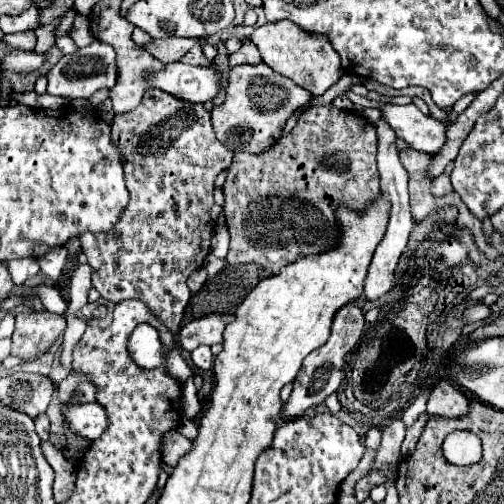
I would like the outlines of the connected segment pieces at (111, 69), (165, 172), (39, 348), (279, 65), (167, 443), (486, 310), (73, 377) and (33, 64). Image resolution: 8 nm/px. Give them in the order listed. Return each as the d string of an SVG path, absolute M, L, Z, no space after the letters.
M95 39L91 45L77 49L71 55L63 55L55 67L47 73L49 85L47 93L59 95L59 97L71 97L71 99L87 99L97 89L111 89L117 83L117 65L115 65L115 51L109 47L109 43L101 43Z
M161 89L145 91L135 111L127 111L113 119L111 139L123 155L125 183L131 193L129 205L121 221L107 233L83 233L79 237L81 251L93 269L93 287L111 303L125 299L139 299L177 335L191 291L187 277L197 271L209 255L209 239L213 233L213 181L231 165L233 153L223 147L211 127L211 115L201 103L185 103Z
M33 311L17 315L17 327L13 333L11 355L19 355L25 361L37 359L47 353L57 335L65 329L65 319L49 311Z
M277 21L277 23L267 23L263 27L257 27L251 35L251 41L259 49L263 63L267 63L273 71L289 77L303 89L309 89L313 97L323 95L343 75L341 59L335 53L335 49L329 45L329 41L321 35L307 35L295 23Z
M171 431L163 437L163 445L161 445L161 455L163 461L171 463L173 467L177 465L177 459L181 459L181 455L187 455L191 447L191 441L185 439L179 431Z
M471 303L465 311L463 311L463 321L465 323L473 323L479 319L487 319L491 315L491 307L485 303Z
M73 372L66 379L59 383L59 399L61 403L66 403L77 384L88 381L87 376L82 373Z
M15 49L11 51L5 61L3 61L3 73L9 73L9 71L17 71L17 73L33 73L37 71L43 61L47 57L43 53L37 53L37 51L21 51L21 49Z

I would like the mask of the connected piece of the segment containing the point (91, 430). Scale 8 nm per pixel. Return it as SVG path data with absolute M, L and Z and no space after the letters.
M81 403L67 407L63 417L69 429L85 439L99 439L107 427L107 413L97 403Z

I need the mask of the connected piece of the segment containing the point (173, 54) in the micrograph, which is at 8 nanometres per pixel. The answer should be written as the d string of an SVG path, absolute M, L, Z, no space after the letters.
M169 37L169 39L153 39L145 49L161 63L173 63L173 61L179 61L195 43L197 39Z

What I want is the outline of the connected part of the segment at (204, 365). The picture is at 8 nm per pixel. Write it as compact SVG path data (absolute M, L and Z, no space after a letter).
M201 345L197 347L193 353L191 353L191 359L195 363L197 369L203 369L203 371L209 371L213 367L213 355L211 355L211 349L207 345Z

